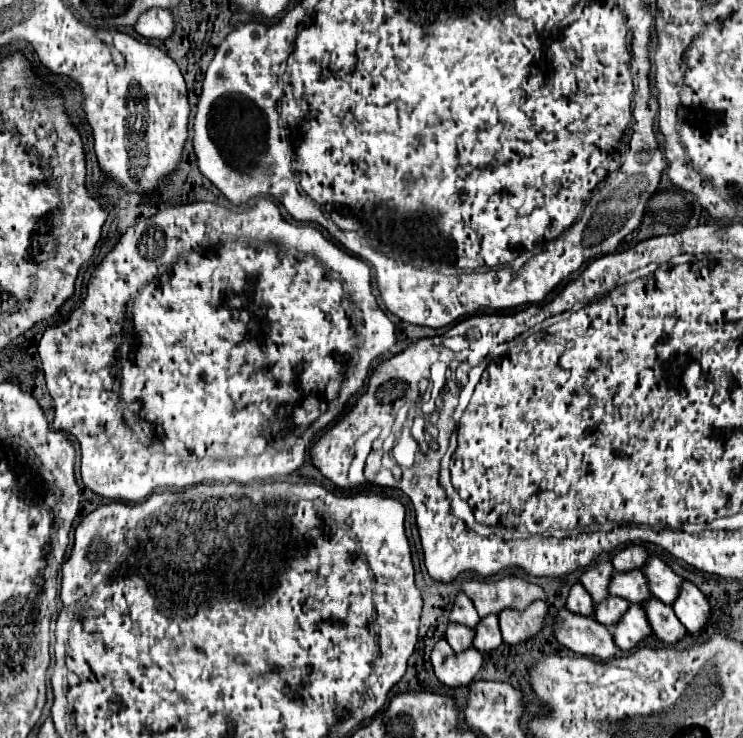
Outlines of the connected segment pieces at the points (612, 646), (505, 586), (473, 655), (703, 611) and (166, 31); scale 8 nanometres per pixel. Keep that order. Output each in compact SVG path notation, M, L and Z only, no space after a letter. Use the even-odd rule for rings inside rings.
M560 610L554 620L554 636L568 650L592 656L598 660L610 660L620 656L620 650L606 626L594 618L572 614L570 610Z
M514 576L488 582L466 580L462 582L462 590L470 596L482 618L488 614L500 614L506 608L524 610L526 606L530 606L530 602L546 600L546 594L540 586Z
M438 640L432 652L434 672L440 682L446 686L468 686L482 666L482 654L474 648L468 648L456 654L446 640Z
M684 582L682 592L672 608L678 620L688 628L690 634L700 632L708 624L710 614L712 614L708 598L690 582Z
M152 8L148 12L144 12L138 18L138 24L134 26L134 30L142 36L142 38L156 38L156 40L168 40L174 34L174 20L166 10L160 8Z

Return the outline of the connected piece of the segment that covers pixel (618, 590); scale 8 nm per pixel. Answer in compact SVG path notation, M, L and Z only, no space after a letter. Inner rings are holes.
M642 570L616 572L610 582L610 594L626 598L632 604L644 604L652 598L650 588L646 588L646 576Z

